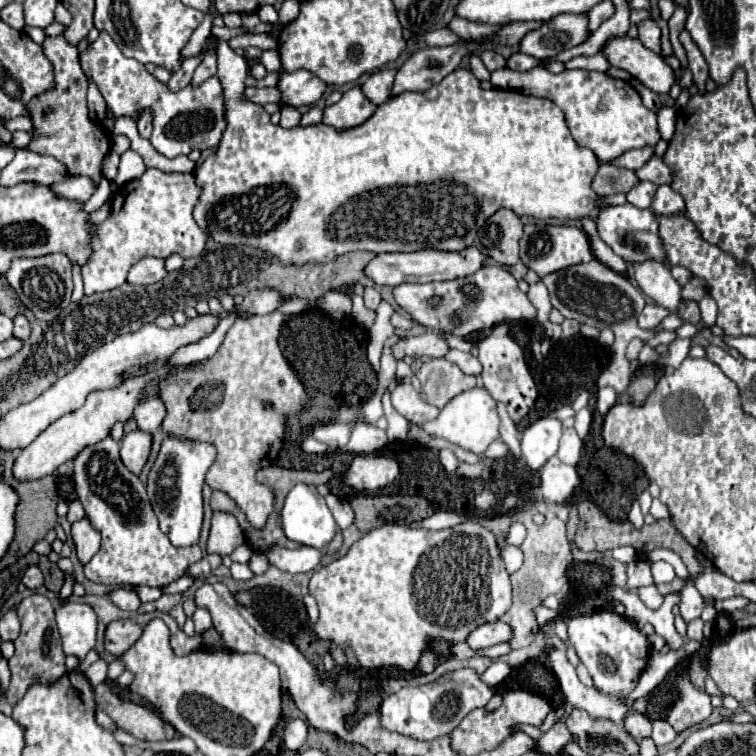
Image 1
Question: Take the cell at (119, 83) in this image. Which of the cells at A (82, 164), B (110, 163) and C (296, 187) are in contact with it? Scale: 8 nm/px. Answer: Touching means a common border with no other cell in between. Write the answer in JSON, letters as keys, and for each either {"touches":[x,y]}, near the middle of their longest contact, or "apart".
{"A":{"touches":[81,67]},"B":"apart","C":{"touches":[223,109]}}

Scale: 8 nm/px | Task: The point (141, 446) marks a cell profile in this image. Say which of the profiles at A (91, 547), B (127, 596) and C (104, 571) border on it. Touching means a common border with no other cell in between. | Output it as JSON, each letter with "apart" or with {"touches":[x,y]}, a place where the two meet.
{"A":"apart","B":"apart","C":{"touches":[123,463]}}

